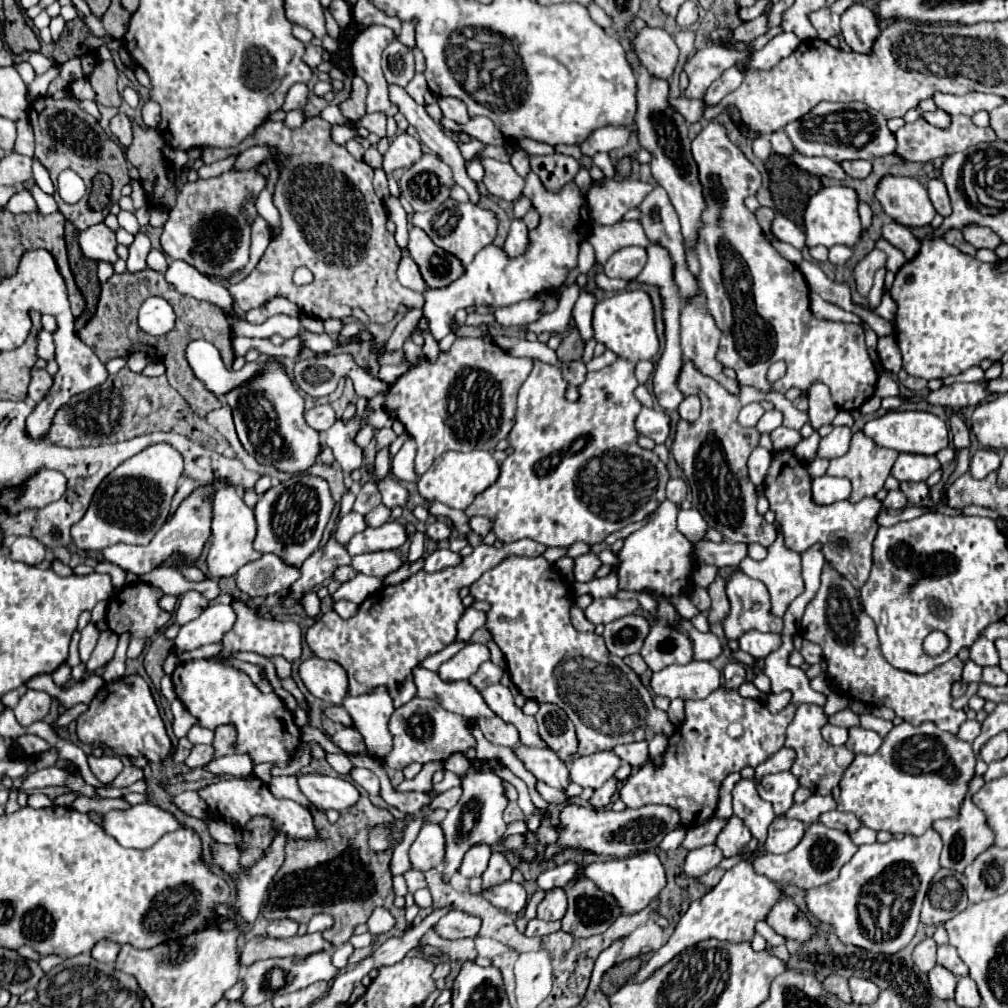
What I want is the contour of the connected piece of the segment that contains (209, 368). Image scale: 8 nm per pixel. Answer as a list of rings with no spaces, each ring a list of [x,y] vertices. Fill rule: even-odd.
[[[206,340],[190,342],[186,354],[196,378],[202,380],[204,386],[216,396],[226,396],[226,392],[232,392],[238,384],[246,384],[246,380],[252,380],[258,372],[262,372],[260,362],[244,364],[240,372],[226,370],[218,350]]]

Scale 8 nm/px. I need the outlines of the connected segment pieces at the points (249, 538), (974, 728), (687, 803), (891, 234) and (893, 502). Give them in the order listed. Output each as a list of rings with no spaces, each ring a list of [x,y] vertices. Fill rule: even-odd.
[[[224,486],[214,494],[214,520],[212,520],[212,538],[208,550],[208,570],[212,578],[230,578],[234,576],[244,564],[258,560],[262,554],[252,548],[256,536],[256,520],[254,512],[244,504],[242,494],[232,488]]]
[[[966,720],[964,724],[962,724],[962,728],[960,728],[960,732],[956,734],[956,738],[958,740],[964,740],[964,742],[974,742],[976,738],[978,738],[978,734],[980,734],[980,728],[982,728],[982,724],[978,722],[978,720]]]
[[[718,688],[708,698],[688,700],[686,718],[668,740],[664,766],[654,770],[648,762],[636,770],[620,790],[620,800],[628,808],[640,808],[644,804],[666,804],[680,812],[684,826],[698,826],[708,822],[718,804],[718,790],[722,780],[730,772],[740,772],[744,766],[756,768],[784,746],[786,726],[796,712],[794,704],[788,704],[778,714],[770,714],[762,700],[742,698],[738,690],[726,692]],[[732,722],[740,722],[744,732],[740,738],[730,738],[726,728]]]
[[[898,222],[886,224],[886,226],[882,228],[882,236],[884,236],[892,246],[896,246],[898,250],[902,250],[908,260],[912,260],[914,254],[918,252],[918,248],[920,248],[920,242],[914,238],[914,234],[912,234],[906,226],[902,226],[902,224],[898,224]]]
[[[890,490],[886,500],[884,500],[884,508],[888,510],[902,510],[906,506],[906,496],[900,490]]]

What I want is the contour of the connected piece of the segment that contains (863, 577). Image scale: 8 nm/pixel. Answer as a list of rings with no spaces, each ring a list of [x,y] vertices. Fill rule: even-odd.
[[[780,426],[772,432],[774,454],[772,454],[772,466],[764,480],[764,494],[770,502],[770,508],[776,512],[776,520],[782,526],[786,546],[796,552],[804,552],[812,544],[822,542],[824,558],[844,578],[848,578],[854,588],[860,590],[866,584],[870,568],[872,568],[872,542],[878,530],[876,516],[882,508],[882,502],[876,498],[864,498],[858,504],[852,504],[848,500],[834,502],[830,506],[814,504],[812,494],[810,494],[812,480],[806,472],[806,464],[798,462],[798,458],[790,450],[800,440],[802,436],[798,434],[798,430],[792,430],[786,426]]]

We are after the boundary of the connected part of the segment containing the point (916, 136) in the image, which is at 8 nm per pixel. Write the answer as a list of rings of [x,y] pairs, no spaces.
[[[954,116],[952,118],[952,126],[948,130],[940,130],[932,124],[928,124],[926,120],[918,118],[912,124],[904,124],[898,132],[896,132],[896,140],[898,140],[898,148],[896,154],[902,156],[904,160],[910,162],[930,162],[934,158],[940,156],[948,156],[954,152],[964,152],[970,146],[976,146],[980,142],[994,142],[994,130],[992,128],[978,128],[968,116]]]

